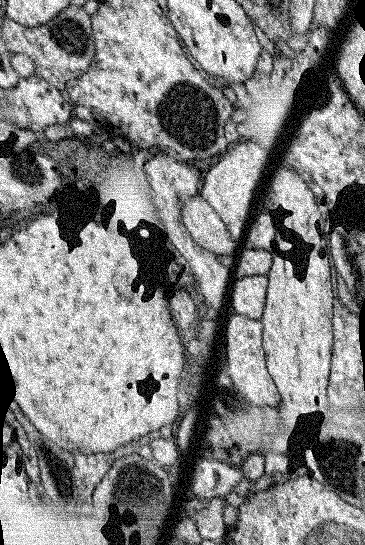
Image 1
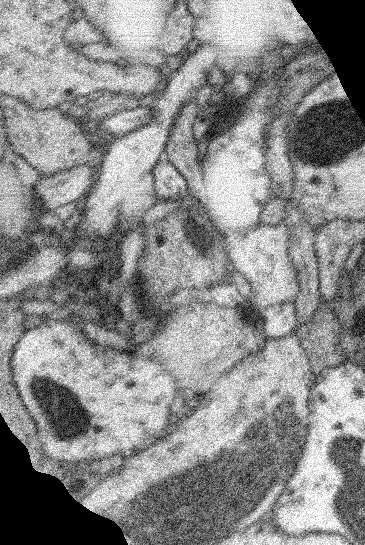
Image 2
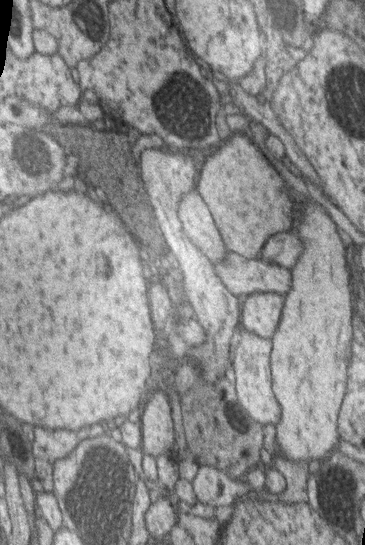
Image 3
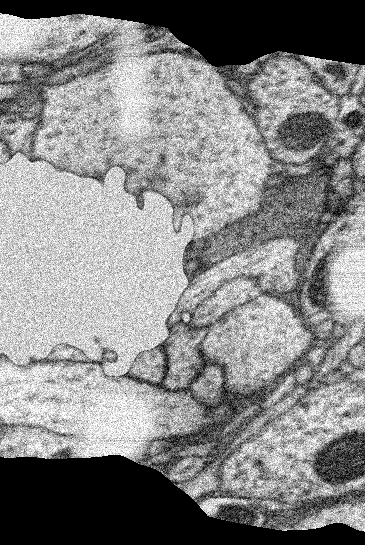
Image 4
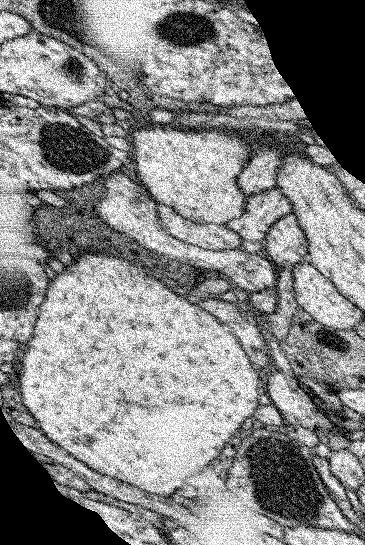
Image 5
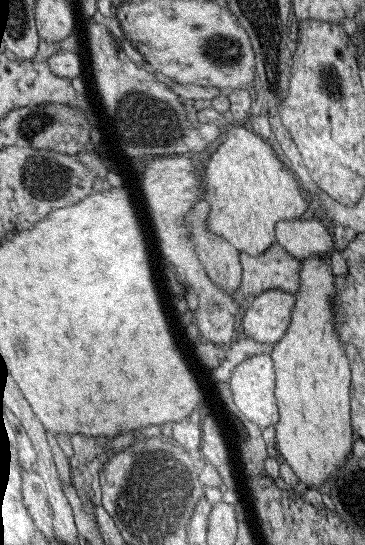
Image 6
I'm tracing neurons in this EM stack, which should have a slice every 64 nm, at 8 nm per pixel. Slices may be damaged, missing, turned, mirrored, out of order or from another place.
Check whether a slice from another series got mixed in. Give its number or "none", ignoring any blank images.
2

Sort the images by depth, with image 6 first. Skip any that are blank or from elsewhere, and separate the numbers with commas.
6, 5, 4, 3, 1

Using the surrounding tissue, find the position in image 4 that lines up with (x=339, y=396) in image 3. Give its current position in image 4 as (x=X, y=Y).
(x=56, y=424)

